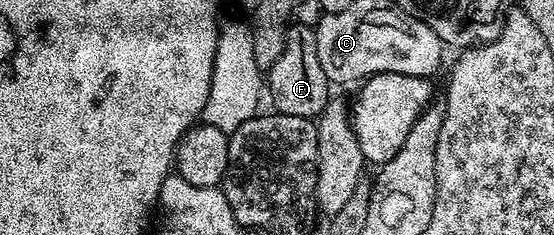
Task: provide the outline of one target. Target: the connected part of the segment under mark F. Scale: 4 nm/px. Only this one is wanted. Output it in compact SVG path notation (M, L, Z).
M288 24L287 38L284 50L273 63L271 69L265 73L265 89L271 93L271 101L278 112L285 115L297 115L298 117L318 118L319 112L327 106L329 94L329 82L325 71L321 71L321 59L317 59L317 43L315 31L310 24Z

